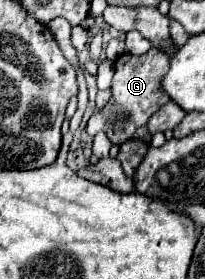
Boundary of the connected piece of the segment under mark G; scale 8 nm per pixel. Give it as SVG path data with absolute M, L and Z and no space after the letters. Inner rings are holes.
M150 49L143 55L120 55L114 63L114 81L112 81L112 97L108 101L108 105L94 113L88 123L86 123L86 131L90 137L94 137L96 133L104 131L108 135L108 139L114 145L122 145L126 139L130 141L136 133L138 127L146 125L148 119L152 117L154 111L158 111L162 105L166 105L170 101L170 97L166 93L160 91L160 79L164 77L164 73L170 68L169 57L160 53L158 49Z

